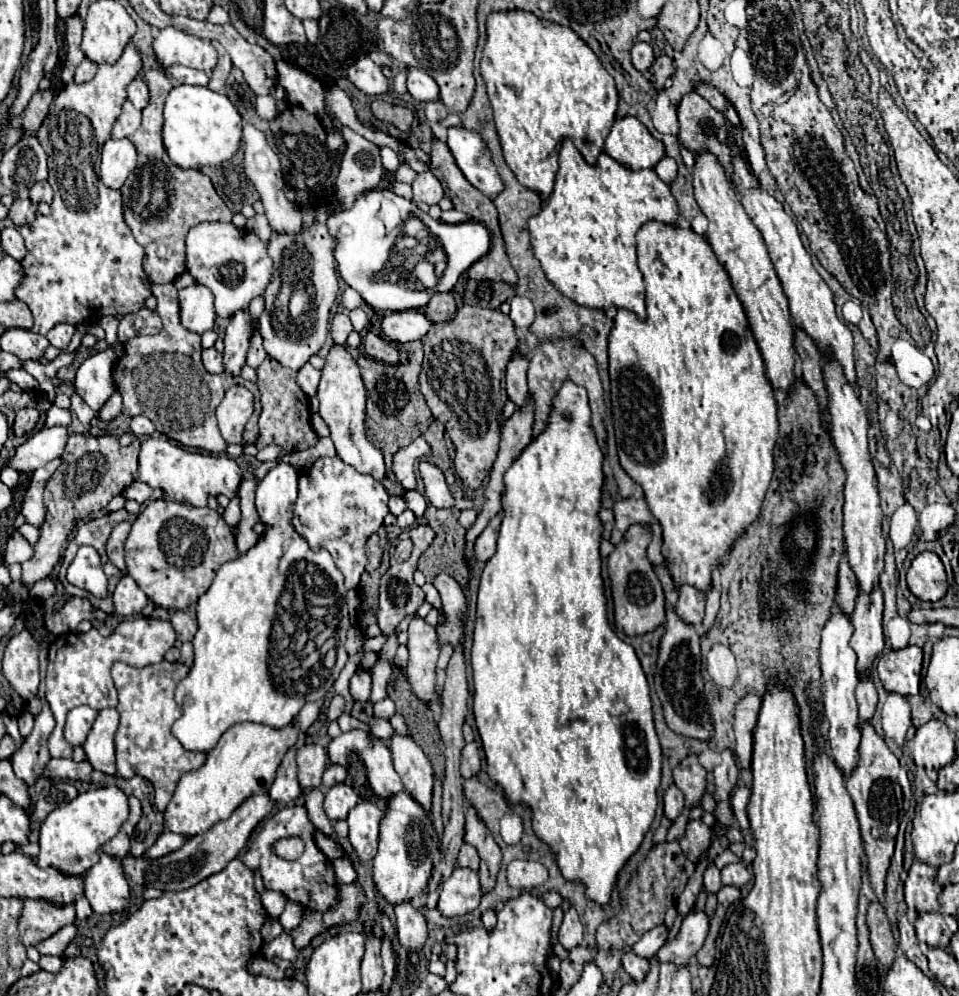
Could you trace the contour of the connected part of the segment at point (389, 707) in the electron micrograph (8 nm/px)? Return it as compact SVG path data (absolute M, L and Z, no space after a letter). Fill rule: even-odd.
M384 699L384 701L378 701L374 703L374 715L380 717L380 719L392 719L396 715L396 707L392 703L392 699Z

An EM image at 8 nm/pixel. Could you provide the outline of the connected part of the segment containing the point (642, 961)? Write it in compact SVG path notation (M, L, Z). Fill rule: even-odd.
M624 949L622 967L632 979L644 979L644 975L648 971L648 959L636 955L632 949Z

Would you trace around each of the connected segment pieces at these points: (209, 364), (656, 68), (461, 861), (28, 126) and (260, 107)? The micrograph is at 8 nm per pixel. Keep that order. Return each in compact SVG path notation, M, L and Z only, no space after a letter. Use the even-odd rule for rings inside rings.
M214 347L202 351L202 363L204 363L204 367L208 369L208 373L222 373L222 371L224 371L220 353L218 353Z
M660 55L652 65L652 75L654 75L656 89L662 89L666 79L672 77L672 73L674 73L674 59L668 57L668 55Z
M464 843L464 845L460 847L460 855L458 855L456 865L458 865L458 867L468 867L468 869L476 871L476 869L478 869L478 863L480 863L480 857L478 857L476 849L474 849L472 845Z
M52 89L46 91L38 91L32 95L28 107L24 109L24 121L22 121L22 129L32 133L40 127L40 123L44 121L44 117L48 115L48 109L52 105L52 101L56 99L56 93Z
M272 95L256 99L256 111L264 121L272 121L276 117L276 105L278 105L278 101Z

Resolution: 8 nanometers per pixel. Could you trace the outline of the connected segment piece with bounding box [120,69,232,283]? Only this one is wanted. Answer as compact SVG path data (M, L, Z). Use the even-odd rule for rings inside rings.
M144 71L144 81L148 83L150 89L150 105L142 109L142 125L134 133L132 143L138 149L138 167L136 171L126 179L126 183L120 189L122 195L122 209L124 209L124 223L130 227L134 239L144 247L144 271L154 283L172 283L178 275L184 273L184 235L188 233L188 227L192 223L200 223L204 219L212 221L232 221L232 211L226 207L226 203L218 197L216 189L212 187L212 181L208 175L204 175L198 169L180 169L174 165L162 145L162 109L166 95L172 89L172 81L164 71Z

